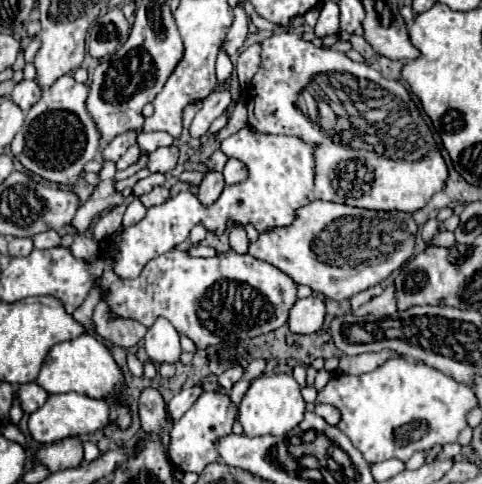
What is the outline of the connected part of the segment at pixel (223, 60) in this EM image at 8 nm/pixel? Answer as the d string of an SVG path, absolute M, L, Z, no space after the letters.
M222 50L222 52L218 54L218 60L216 60L216 76L218 76L218 86L226 86L226 80L230 80L232 70L234 70L234 66L232 66L232 62L230 62L228 54Z

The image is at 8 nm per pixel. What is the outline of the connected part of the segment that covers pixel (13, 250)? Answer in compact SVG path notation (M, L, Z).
M8 238L10 256L28 256L32 248L32 238Z

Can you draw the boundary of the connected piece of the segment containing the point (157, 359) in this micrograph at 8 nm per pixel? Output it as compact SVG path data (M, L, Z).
M158 318L146 332L144 348L148 358L154 364L176 364L180 360L182 348L180 348L180 336L176 328L166 320Z

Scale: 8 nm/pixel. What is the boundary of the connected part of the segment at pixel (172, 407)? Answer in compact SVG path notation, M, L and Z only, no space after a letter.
M194 384L192 388L184 388L180 394L176 394L170 402L168 402L168 412L172 416L172 420L180 420L182 414L198 400L198 396L202 394L202 386L200 384Z

